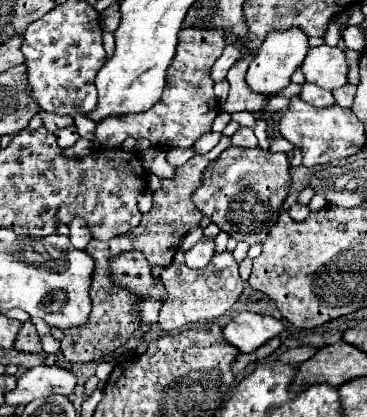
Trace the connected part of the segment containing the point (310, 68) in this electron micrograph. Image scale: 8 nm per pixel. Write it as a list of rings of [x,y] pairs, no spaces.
[[[326,44],[310,48],[302,64],[306,82],[328,90],[344,86],[348,82],[348,70],[350,66],[346,60],[346,52],[340,48],[330,48]]]

